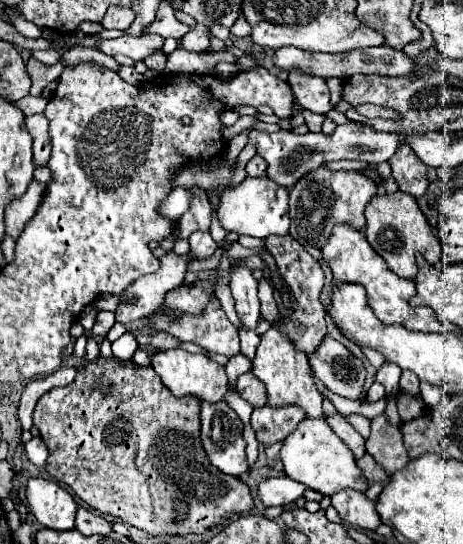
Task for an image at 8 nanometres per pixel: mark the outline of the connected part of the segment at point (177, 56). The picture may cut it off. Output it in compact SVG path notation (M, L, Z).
M175 49L167 61L167 73L211 73L219 61L235 63L237 55L233 51L225 53L189 53Z

